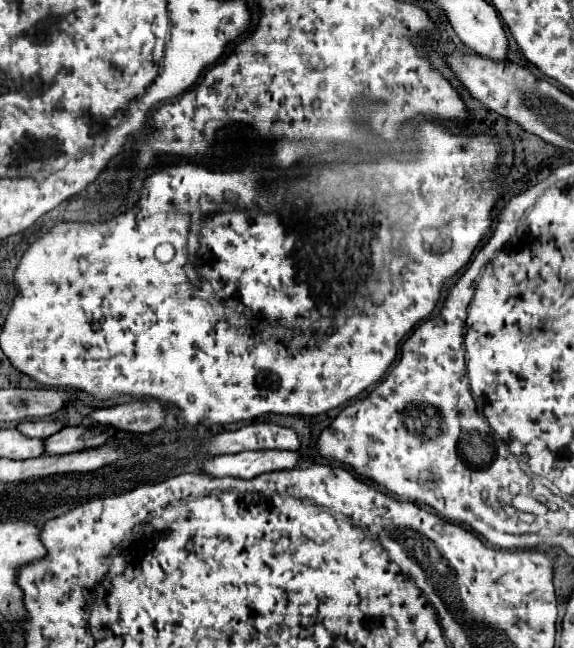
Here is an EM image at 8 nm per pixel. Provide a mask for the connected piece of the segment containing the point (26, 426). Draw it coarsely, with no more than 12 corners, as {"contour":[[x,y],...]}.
{"contour":[[56,420],[20,422],[16,430],[40,440],[56,434],[62,424]]}

